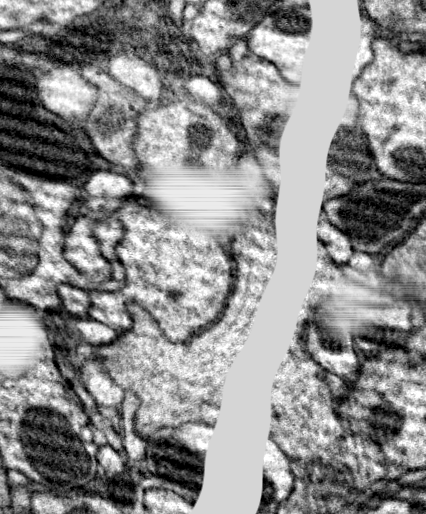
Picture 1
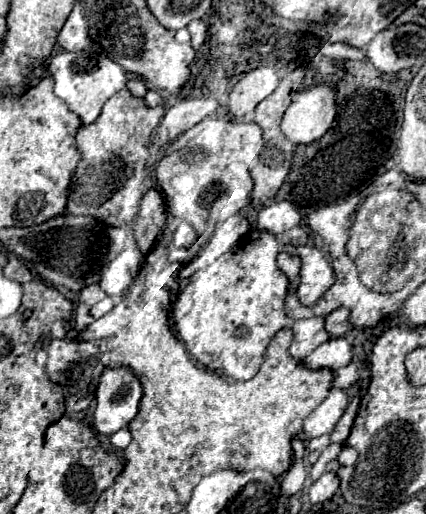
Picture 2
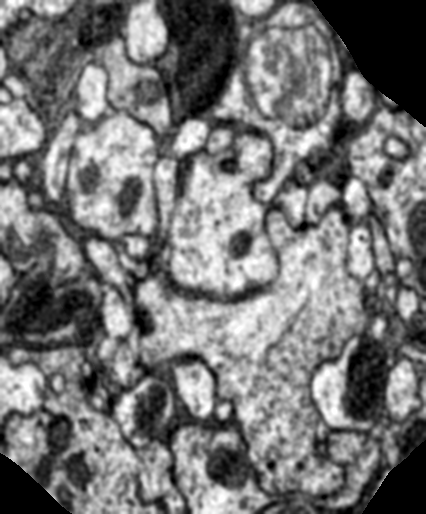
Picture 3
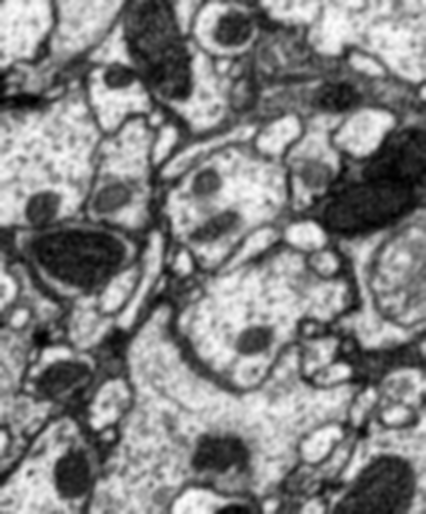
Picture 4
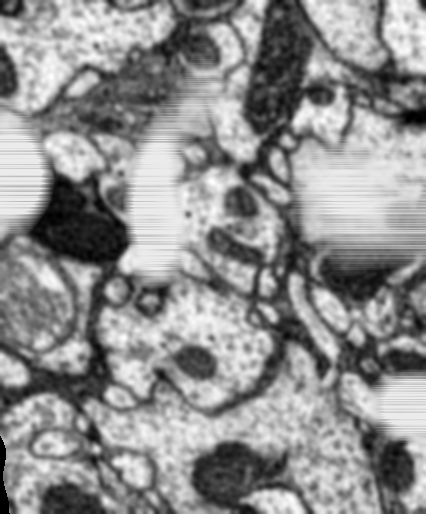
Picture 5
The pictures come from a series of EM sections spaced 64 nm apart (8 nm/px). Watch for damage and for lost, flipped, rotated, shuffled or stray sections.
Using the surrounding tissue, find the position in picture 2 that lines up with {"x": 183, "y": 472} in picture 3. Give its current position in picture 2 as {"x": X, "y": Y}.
{"x": 47, "y": 462}

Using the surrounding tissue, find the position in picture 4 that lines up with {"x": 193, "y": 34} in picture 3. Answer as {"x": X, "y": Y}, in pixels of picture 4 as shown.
{"x": 385, "y": 173}

